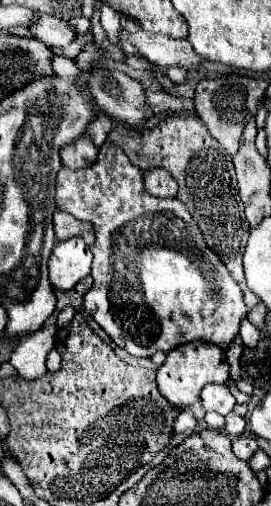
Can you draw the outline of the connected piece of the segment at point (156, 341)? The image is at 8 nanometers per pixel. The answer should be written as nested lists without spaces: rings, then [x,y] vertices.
[[[105,141],[91,167],[77,171],[61,167],[55,203],[57,209],[89,221],[95,229],[95,243],[91,245],[91,275],[95,281],[83,295],[83,307],[115,345],[125,349],[131,343],[131,355],[135,357],[151,357],[155,351],[167,353],[177,345],[195,339],[221,345],[223,349],[229,347],[239,333],[239,321],[247,315],[241,287],[231,279],[221,259],[207,247],[199,225],[179,199],[157,199],[147,195],[141,169],[129,161],[121,147]]]

